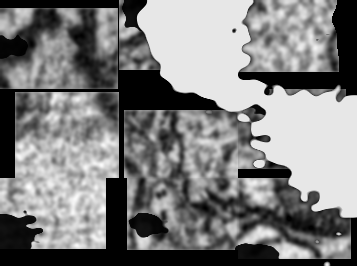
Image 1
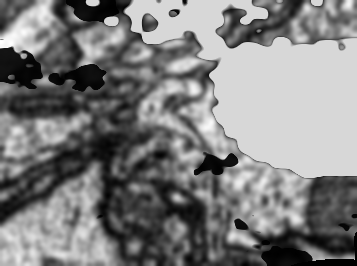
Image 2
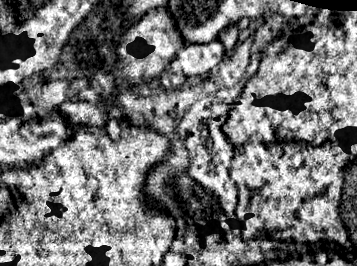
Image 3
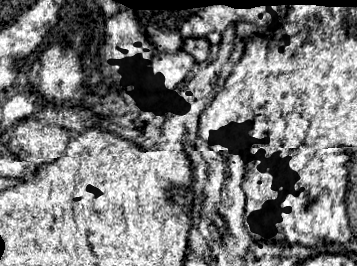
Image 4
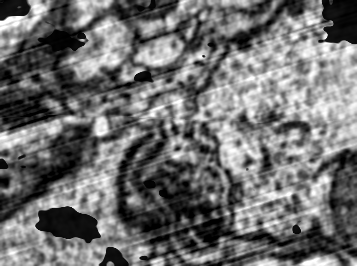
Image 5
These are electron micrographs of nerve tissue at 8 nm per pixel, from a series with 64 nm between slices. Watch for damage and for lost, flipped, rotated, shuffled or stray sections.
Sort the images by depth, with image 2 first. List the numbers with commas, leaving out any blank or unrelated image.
2, 5, 3, 4, 1

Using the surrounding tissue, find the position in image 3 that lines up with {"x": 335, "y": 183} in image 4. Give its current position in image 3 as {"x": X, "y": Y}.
{"x": 329, "y": 187}

